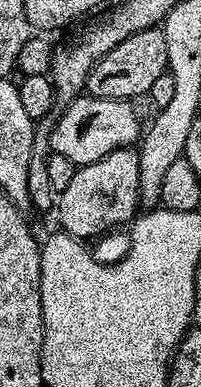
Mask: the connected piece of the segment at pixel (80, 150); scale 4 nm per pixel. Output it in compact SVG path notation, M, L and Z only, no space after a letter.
M80 95L62 110L59 122L54 122L51 131L52 150L77 167L88 165L118 149L134 146L141 137L139 113L136 106L129 101L101 99L90 95Z

